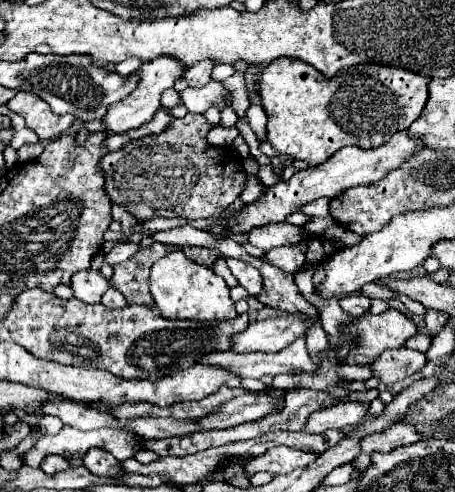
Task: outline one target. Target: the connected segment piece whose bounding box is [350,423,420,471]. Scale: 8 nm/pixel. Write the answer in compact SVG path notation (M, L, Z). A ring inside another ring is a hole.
M396 423L392 427L388 427L386 431L380 431L380 433L372 433L372 435L366 435L362 441L360 441L360 455L356 457L354 463L350 463L356 471L364 471L364 467L368 467L370 461L370 455L372 451L378 451L378 453L388 453L388 451L394 451L398 447L404 447L404 445L412 445L420 441L420 435L416 433L416 429L412 425L406 425L406 423Z

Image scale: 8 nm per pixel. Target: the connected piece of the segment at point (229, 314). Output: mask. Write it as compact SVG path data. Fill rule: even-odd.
M172 251L152 265L150 291L164 319L194 319L194 321L228 321L236 319L234 301L228 295L228 285L212 269L192 263L182 251Z

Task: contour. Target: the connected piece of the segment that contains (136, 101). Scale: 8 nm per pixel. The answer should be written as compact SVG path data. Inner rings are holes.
M158 57L158 59L150 61L150 63L140 65L140 69L136 69L134 75L138 75L138 85L134 87L134 91L124 101L114 103L112 107L108 107L108 113L102 119L106 131L112 133L112 135L124 133L128 129L138 129L140 125L148 123L154 117L154 113L158 111L158 107L160 107L160 93L164 89L172 87L176 83L176 79L184 75L184 67L180 65L180 61L176 61L172 57Z

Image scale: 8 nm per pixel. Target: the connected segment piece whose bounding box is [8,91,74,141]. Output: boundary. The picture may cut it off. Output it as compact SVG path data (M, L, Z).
M24 91L8 101L8 109L22 115L26 127L30 127L42 141L62 135L74 123L74 115L54 115L48 103L44 103L38 95Z

